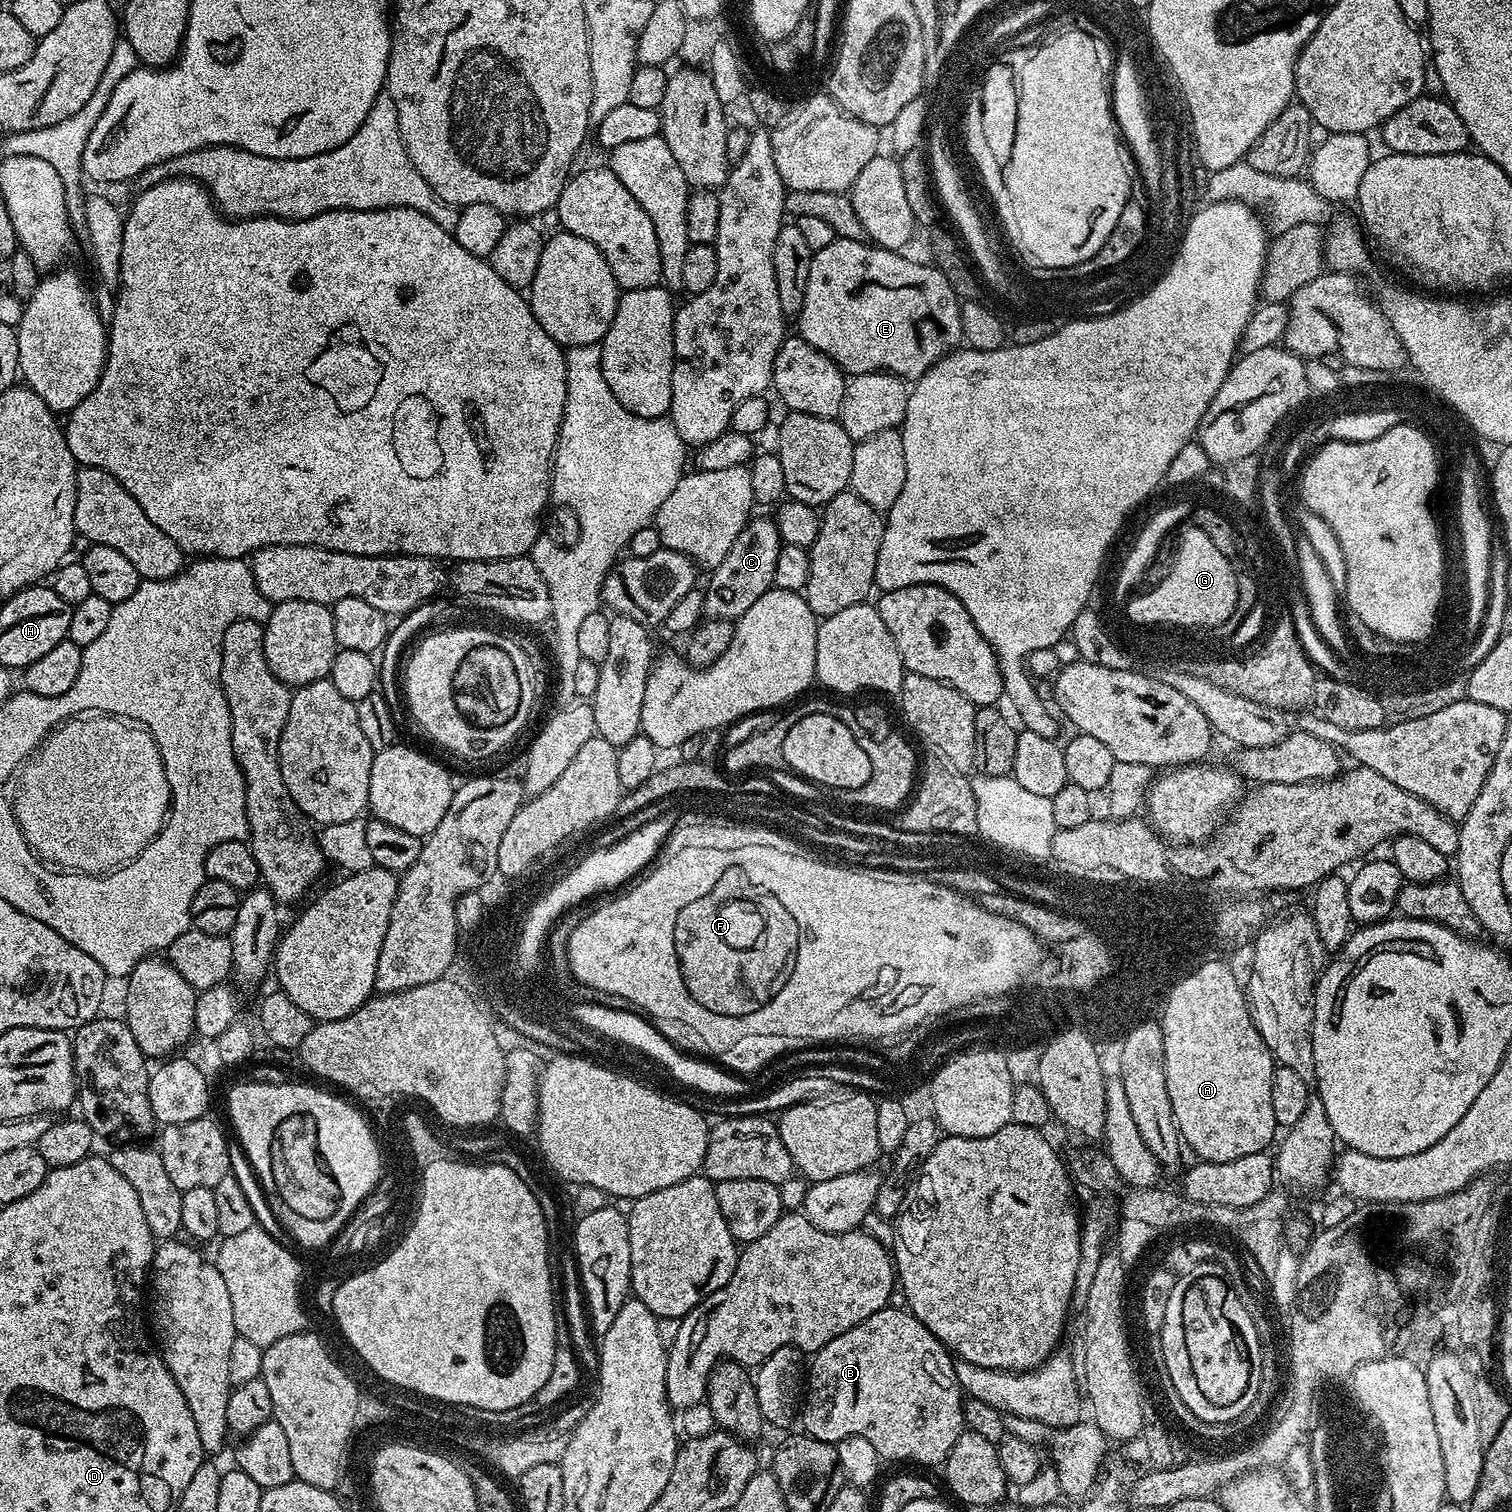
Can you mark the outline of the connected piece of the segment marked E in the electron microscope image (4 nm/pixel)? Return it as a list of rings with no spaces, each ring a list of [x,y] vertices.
[[[839,238],[832,240],[830,246],[813,252],[810,262],[810,278],[806,278],[806,298],[802,298],[802,310],[798,314],[800,339],[806,341],[810,346],[814,346],[814,350],[829,356],[841,370],[852,376],[865,375],[868,372],[890,372],[893,376],[901,377],[908,382],[919,380],[922,374],[926,374],[926,370],[933,368],[961,343],[963,334],[960,321],[961,301],[957,299],[950,282],[939,269],[931,263],[919,264],[916,260],[907,260],[906,257],[900,255],[904,254],[891,248],[877,248],[862,240],[842,240]]]

